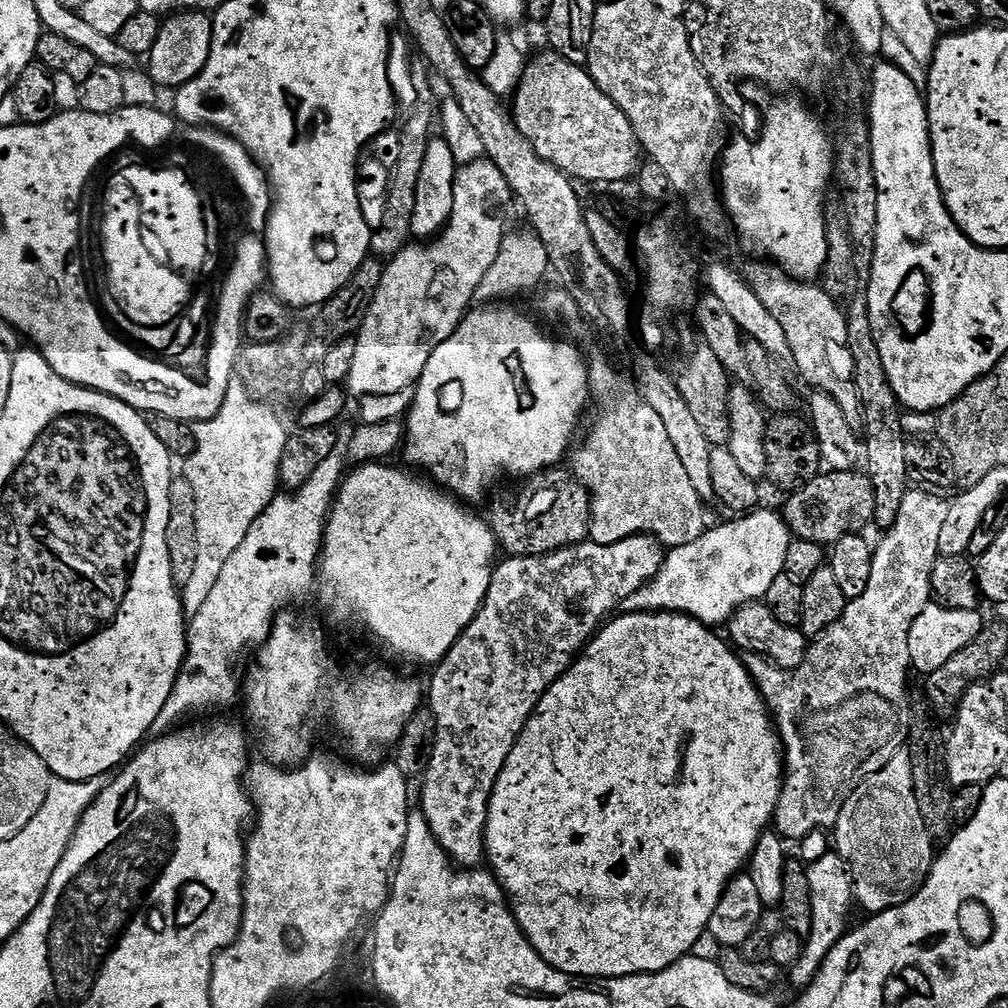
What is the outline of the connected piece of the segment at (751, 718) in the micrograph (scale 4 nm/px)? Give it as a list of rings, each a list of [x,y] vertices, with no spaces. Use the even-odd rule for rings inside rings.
[[[629,612],[617,615],[612,619],[609,619],[597,631],[596,635],[588,641],[579,659],[563,676],[559,676],[548,687],[544,697],[536,703],[536,709],[532,711],[532,716],[526,722],[522,734],[514,742],[514,750],[510,750],[510,754],[502,766],[502,774],[498,774],[498,782],[494,786],[490,798],[488,821],[484,823],[484,850],[487,863],[489,865],[492,863],[490,871],[496,877],[496,881],[500,883],[500,887],[504,889],[504,895],[508,898],[512,913],[516,916],[518,926],[526,934],[530,946],[534,946],[537,954],[550,966],[554,966],[560,972],[565,972],[567,976],[577,978],[641,976],[644,972],[660,972],[664,968],[669,968],[671,964],[678,962],[684,956],[689,955],[695,949],[692,947],[699,942],[700,935],[705,935],[711,915],[714,914],[719,900],[724,898],[725,888],[729,881],[749,863],[752,859],[752,853],[760,847],[760,837],[769,831],[776,816],[776,807],[780,801],[780,790],[784,786],[786,772],[782,763],[782,741],[774,727],[773,717],[769,713],[767,704],[764,703],[763,696],[756,689],[756,684],[752,681],[752,675],[744,668],[743,659],[733,651],[727,639],[724,639],[725,641],[719,640],[712,633],[715,631],[709,625],[702,624],[699,620],[692,616],[686,616],[682,612]]]

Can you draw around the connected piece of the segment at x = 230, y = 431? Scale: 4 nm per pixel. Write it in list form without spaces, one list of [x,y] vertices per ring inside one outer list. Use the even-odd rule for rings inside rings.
[[[236,378],[228,387],[222,410],[218,410],[214,418],[201,420],[195,425],[196,449],[186,460],[186,478],[190,486],[194,486],[194,498],[198,498],[198,566],[194,566],[194,574],[182,588],[184,611],[189,617],[196,616],[198,610],[202,610],[206,598],[218,583],[222,566],[226,566],[230,554],[242,546],[246,534],[250,534],[250,526],[254,526],[262,510],[266,510],[269,502],[278,495],[280,463],[290,432],[284,429],[283,422],[268,408],[271,407],[267,403],[257,400],[249,392],[243,379]]]

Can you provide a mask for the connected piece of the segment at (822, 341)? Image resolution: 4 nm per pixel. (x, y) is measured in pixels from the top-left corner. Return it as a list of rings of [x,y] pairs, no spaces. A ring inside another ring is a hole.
[[[752,262],[746,271],[748,285],[758,294],[762,306],[782,322],[782,330],[786,330],[786,342],[790,342],[790,360],[796,363],[800,376],[809,384],[809,389],[819,390],[830,394],[838,406],[842,406],[842,414],[846,414],[846,422],[858,430],[864,427],[864,411],[862,402],[858,398],[858,386],[854,382],[854,354],[850,354],[848,345],[848,318],[845,309],[833,298],[829,292],[816,282],[795,280],[783,268],[772,262]]]

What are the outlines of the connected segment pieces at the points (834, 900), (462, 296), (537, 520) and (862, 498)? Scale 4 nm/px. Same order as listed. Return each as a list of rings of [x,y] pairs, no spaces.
[[[829,850],[818,862],[807,865],[810,878],[810,890],[814,898],[814,922],[812,932],[803,941],[800,957],[790,968],[792,980],[797,984],[797,989],[803,990],[811,984],[812,979],[818,974],[822,962],[834,950],[834,946],[849,931],[848,915],[854,909],[854,897],[852,894],[852,878],[848,875],[848,866],[844,859],[835,850]]]
[[[487,158],[474,160],[463,165],[456,173],[454,182],[454,214],[450,214],[448,224],[440,231],[440,235],[427,242],[412,242],[407,248],[391,257],[384,267],[382,282],[378,286],[378,294],[374,294],[374,302],[366,314],[366,322],[362,322],[354,339],[354,366],[346,381],[346,388],[361,398],[368,395],[394,395],[399,391],[413,387],[426,370],[426,362],[430,362],[430,354],[458,330],[465,316],[472,308],[471,299],[474,290],[482,282],[490,266],[498,257],[506,233],[504,219],[508,216],[508,207],[514,204],[512,188],[498,166]]]
[[[549,470],[527,481],[516,505],[500,504],[490,515],[496,543],[508,556],[545,556],[589,539],[592,527],[592,498],[571,471]]]
[[[825,471],[815,476],[806,486],[791,493],[784,504],[782,519],[788,525],[788,531],[795,539],[818,542],[825,546],[831,546],[843,538],[843,536],[855,536],[865,531],[864,524],[872,524],[876,514],[876,492],[872,489],[872,477],[863,471],[833,472]]]

